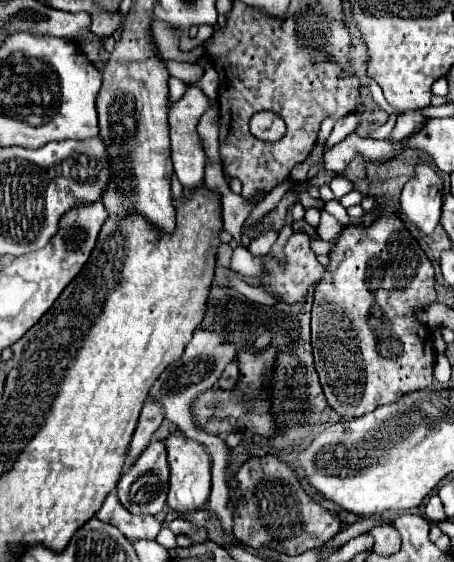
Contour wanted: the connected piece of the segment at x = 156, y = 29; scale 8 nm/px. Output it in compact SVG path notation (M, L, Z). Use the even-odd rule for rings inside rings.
M159 20L151 22L151 40L163 60L177 60L177 62L197 62L199 60L199 54L187 54L179 50L177 32L169 28L165 22L159 22Z

